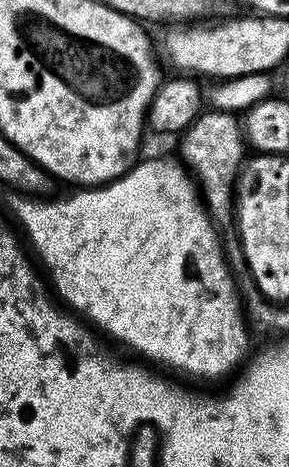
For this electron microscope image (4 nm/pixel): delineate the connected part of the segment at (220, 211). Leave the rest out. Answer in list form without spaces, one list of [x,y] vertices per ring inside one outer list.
[[[205,109],[187,130],[181,133],[180,140],[179,157],[194,175],[213,225],[221,231],[229,226],[231,229],[234,222],[234,191],[237,189],[237,178],[246,158],[246,138],[242,133],[241,119],[235,113]]]

